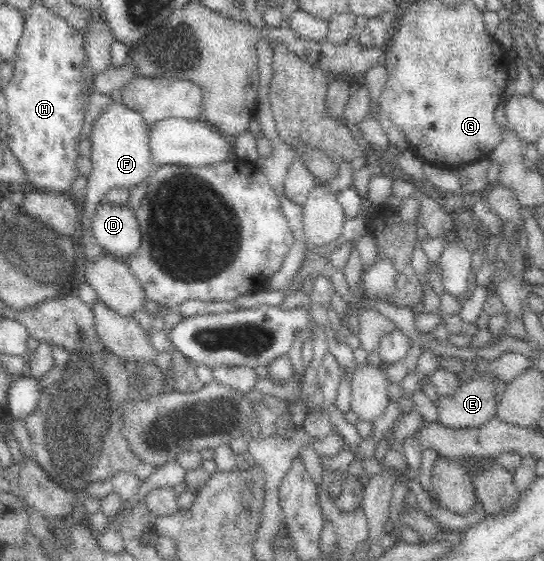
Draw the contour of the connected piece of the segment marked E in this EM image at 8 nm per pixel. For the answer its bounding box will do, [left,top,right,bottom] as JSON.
[432,371,507,430]

